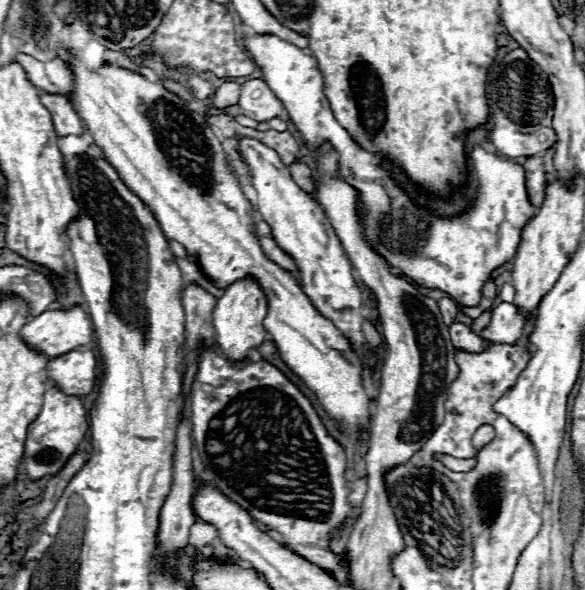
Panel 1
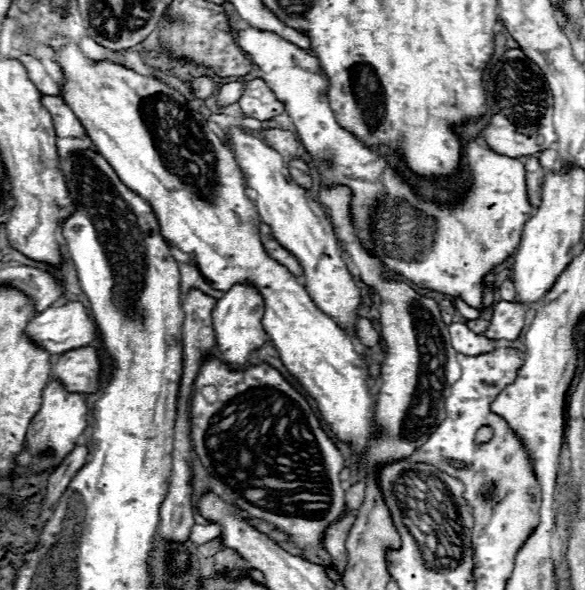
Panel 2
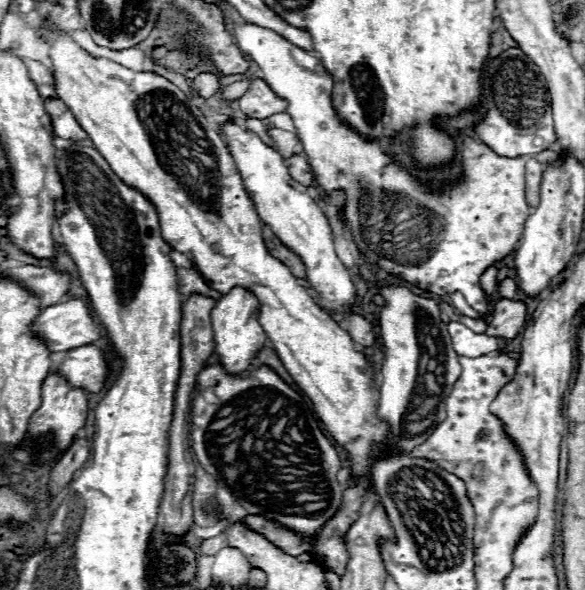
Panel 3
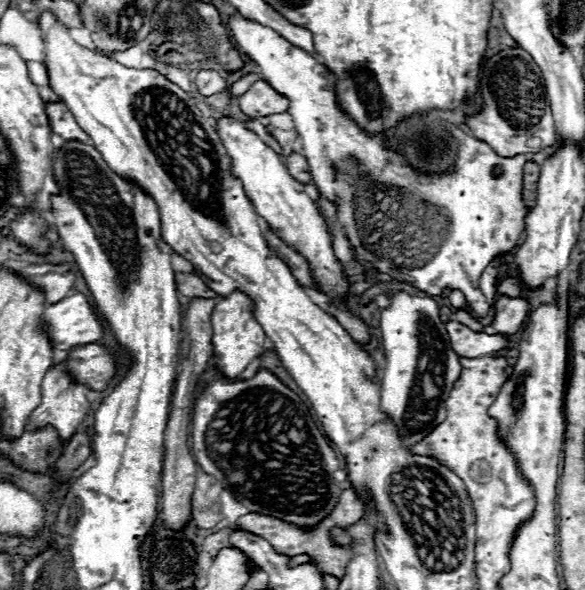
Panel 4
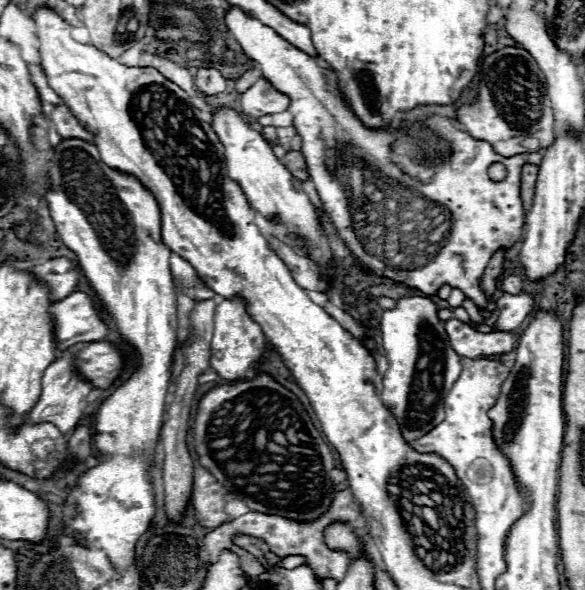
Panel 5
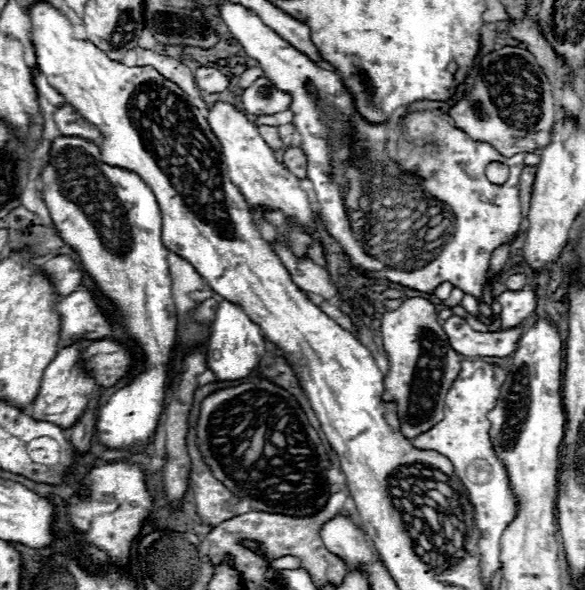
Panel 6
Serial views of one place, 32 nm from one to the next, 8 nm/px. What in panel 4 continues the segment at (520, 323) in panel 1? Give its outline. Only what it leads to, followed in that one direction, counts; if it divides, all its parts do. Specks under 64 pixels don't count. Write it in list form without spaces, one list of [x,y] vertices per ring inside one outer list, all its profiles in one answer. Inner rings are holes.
[[[500,296],[496,300],[496,318],[492,324],[485,326],[486,334],[516,334],[520,326],[524,324],[528,312],[530,312],[530,302],[528,298],[510,298],[510,296]]]

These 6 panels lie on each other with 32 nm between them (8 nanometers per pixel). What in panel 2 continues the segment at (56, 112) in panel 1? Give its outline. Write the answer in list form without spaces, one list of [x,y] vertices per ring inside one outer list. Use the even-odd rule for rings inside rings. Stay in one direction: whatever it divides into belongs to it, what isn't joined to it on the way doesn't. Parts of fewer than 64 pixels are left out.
[[[42,96],[42,104],[52,116],[54,132],[58,138],[84,138],[86,130],[82,128],[76,114],[60,96]]]

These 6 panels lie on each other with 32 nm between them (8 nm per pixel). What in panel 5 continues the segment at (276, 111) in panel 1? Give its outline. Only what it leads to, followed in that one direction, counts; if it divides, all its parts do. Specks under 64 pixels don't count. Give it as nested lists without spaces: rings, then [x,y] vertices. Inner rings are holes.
[[[260,78],[240,96],[240,106],[242,106],[244,114],[258,118],[258,116],[278,114],[278,112],[288,110],[290,98],[286,94],[274,90],[274,86],[270,86],[270,82],[266,82],[266,78]]]

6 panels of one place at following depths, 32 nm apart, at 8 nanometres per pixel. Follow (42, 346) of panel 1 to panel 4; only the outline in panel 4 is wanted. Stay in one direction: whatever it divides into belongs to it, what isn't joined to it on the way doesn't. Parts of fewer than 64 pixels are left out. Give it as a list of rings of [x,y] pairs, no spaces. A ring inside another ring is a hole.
[[[80,292],[50,304],[44,314],[54,350],[70,350],[78,344],[90,344],[104,336],[92,304]]]

